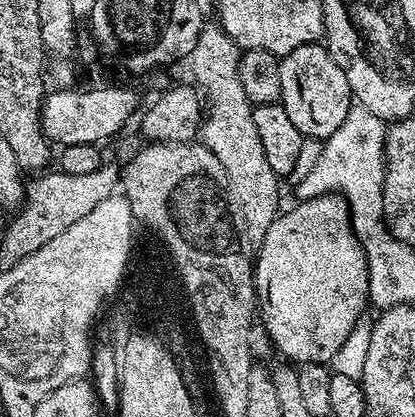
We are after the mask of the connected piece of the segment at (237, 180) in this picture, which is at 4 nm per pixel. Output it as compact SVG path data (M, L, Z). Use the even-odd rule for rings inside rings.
M202 24L199 39L187 58L193 72L192 84L204 98L199 137L211 155L223 163L223 171L227 171L229 190L237 198L237 216L241 219L241 245L246 251L256 251L282 208L279 178L267 163L267 154L263 152L259 130L255 127L254 105L247 99L239 80L242 50L221 30L220 24L212 24Z

